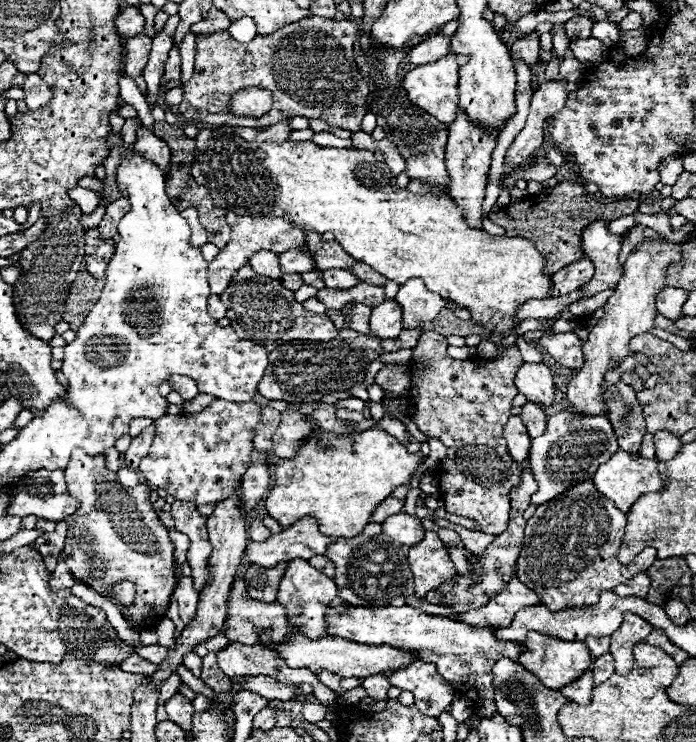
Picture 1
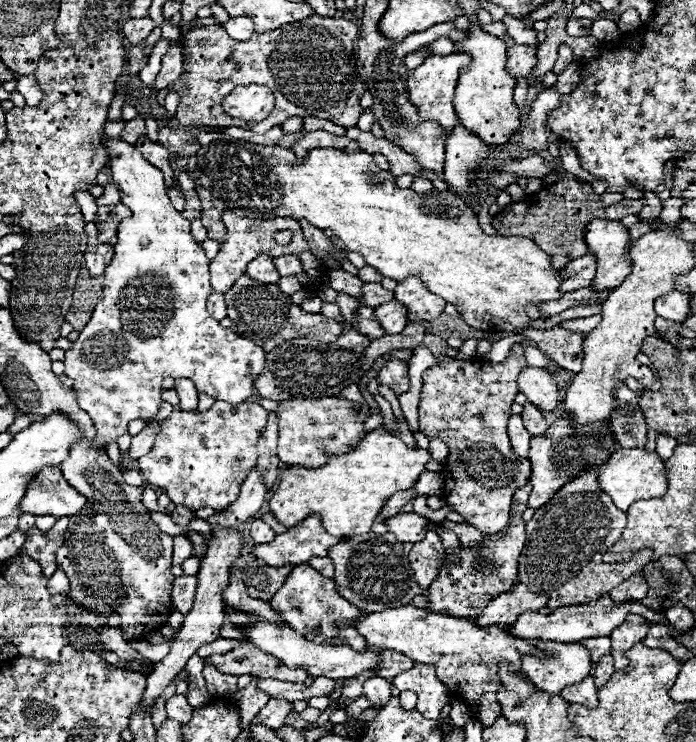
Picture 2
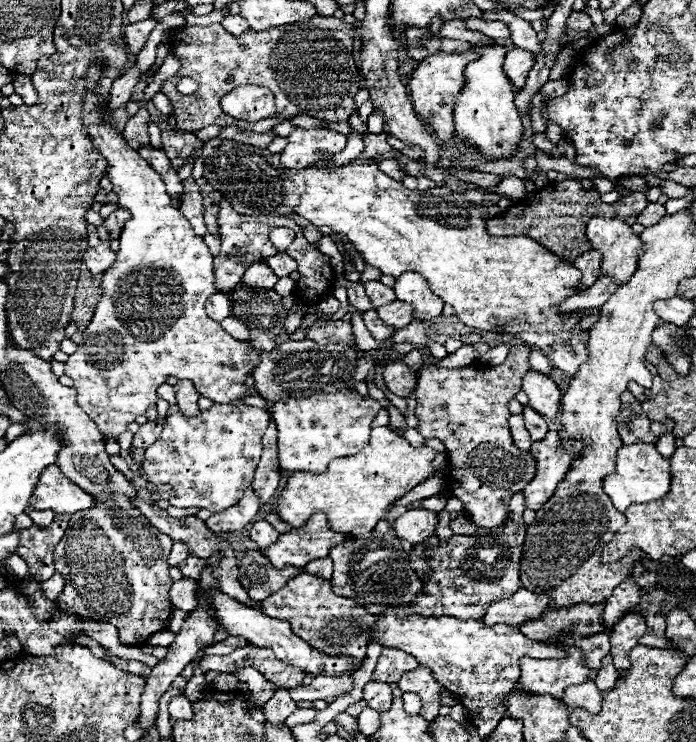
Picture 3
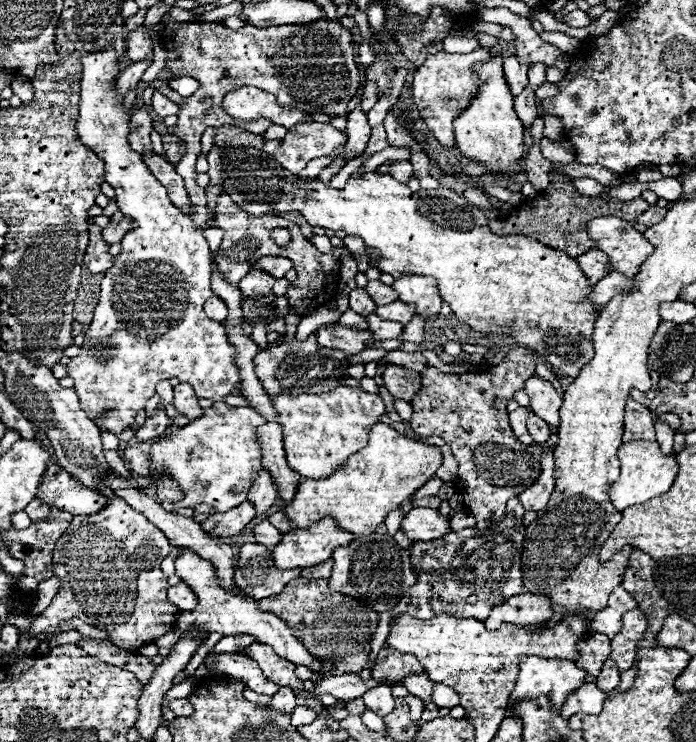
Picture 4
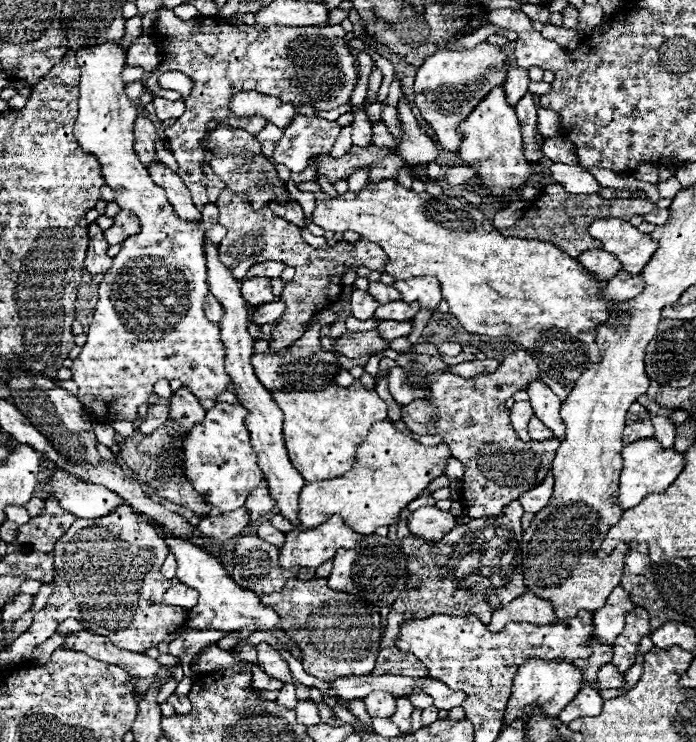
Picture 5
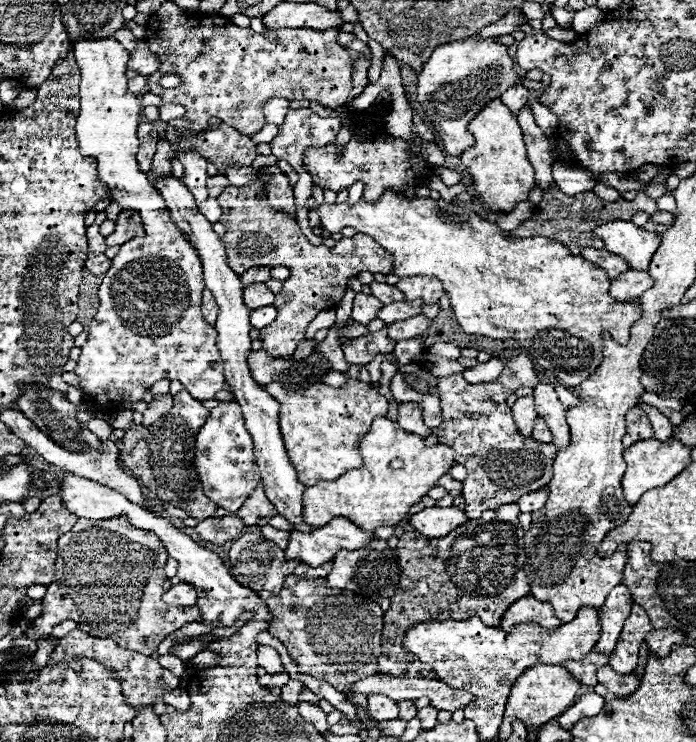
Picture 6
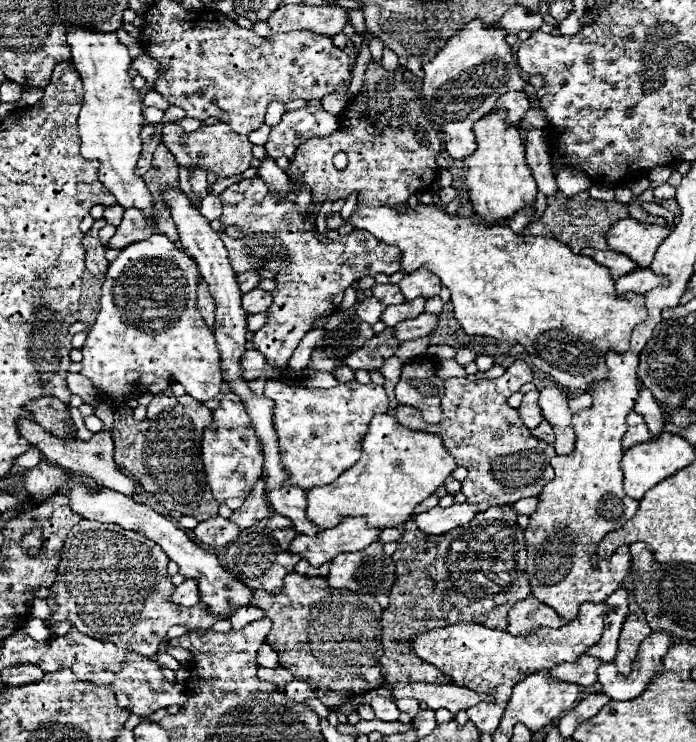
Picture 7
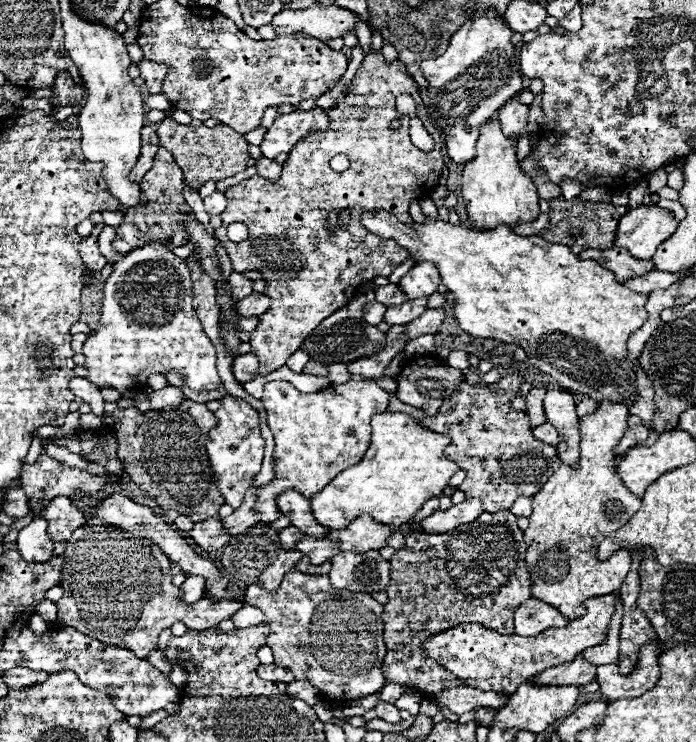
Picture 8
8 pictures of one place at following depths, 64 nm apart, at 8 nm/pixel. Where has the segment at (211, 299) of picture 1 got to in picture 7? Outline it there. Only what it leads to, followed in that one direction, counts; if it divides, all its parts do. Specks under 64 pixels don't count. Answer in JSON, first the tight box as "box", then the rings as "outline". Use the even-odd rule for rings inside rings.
{"box":[198,280,216,328],"outline":[[[200,280],[200,290],[198,290],[198,310],[202,314],[202,318],[206,320],[206,324],[210,328],[214,328],[214,312],[216,312],[216,304],[214,298],[208,292],[208,286],[204,280]]]}

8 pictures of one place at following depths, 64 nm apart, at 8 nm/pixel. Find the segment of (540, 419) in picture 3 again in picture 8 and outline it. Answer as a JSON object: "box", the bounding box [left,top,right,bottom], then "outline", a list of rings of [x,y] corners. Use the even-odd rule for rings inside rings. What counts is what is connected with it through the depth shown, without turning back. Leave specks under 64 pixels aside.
{"box":[534,422,558,446],"outline":[[[546,422],[546,424],[538,426],[538,428],[534,428],[534,436],[536,436],[538,440],[542,440],[542,442],[552,444],[552,446],[558,444],[558,432],[556,432],[556,428],[554,428],[550,422]]]}

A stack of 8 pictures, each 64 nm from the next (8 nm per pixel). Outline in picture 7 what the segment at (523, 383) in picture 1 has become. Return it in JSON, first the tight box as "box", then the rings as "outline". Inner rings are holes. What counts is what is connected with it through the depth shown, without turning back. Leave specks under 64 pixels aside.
{"box":[538,386,574,454],"outline":[[[546,386],[540,388],[540,398],[538,398],[542,418],[552,424],[554,430],[554,448],[558,454],[568,454],[574,448],[574,432],[572,432],[572,412],[562,398],[560,390],[556,386]]]}

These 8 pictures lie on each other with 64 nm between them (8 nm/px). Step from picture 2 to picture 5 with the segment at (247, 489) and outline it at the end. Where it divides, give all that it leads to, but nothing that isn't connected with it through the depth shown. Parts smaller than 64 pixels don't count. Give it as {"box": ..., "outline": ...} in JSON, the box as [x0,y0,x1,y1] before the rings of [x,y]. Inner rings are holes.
{"box":[198,508,250,540],"outline":[[[238,508],[234,512],[226,512],[226,514],[220,514],[220,516],[206,516],[198,524],[198,530],[206,538],[216,538],[216,540],[234,538],[244,530],[244,526],[248,526],[248,522],[250,522],[248,514],[250,514],[248,510]]]}

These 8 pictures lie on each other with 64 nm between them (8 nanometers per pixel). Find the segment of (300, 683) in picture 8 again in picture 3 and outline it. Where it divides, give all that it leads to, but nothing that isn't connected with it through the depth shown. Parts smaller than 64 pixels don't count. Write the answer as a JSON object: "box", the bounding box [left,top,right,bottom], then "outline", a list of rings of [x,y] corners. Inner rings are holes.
{"box":[264,688,296,726],"outline":[[[280,688],[280,690],[274,692],[274,696],[264,706],[264,716],[266,716],[266,722],[270,722],[274,726],[282,726],[284,720],[294,710],[296,710],[296,702],[288,696],[288,690],[286,688]]]}

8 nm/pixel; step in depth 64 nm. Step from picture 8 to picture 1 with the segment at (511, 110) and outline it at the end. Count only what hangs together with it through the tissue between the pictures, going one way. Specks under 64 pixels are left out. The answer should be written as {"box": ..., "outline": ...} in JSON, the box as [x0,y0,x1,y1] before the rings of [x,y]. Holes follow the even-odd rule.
{"box":[510,32,540,66],"outline":[[[532,32],[532,34],[516,40],[510,46],[510,54],[518,56],[518,58],[526,60],[530,66],[534,66],[538,62],[538,54],[540,54],[540,32]]]}

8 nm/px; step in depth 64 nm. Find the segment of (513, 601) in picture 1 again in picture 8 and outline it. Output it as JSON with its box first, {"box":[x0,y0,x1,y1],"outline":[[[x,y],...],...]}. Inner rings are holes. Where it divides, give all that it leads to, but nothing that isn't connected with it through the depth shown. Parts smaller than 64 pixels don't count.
{"box":[514,598,568,636],"outline":[[[536,598],[526,600],[514,610],[514,634],[518,636],[536,636],[546,628],[560,628],[566,624],[568,620],[560,616],[556,608]]]}

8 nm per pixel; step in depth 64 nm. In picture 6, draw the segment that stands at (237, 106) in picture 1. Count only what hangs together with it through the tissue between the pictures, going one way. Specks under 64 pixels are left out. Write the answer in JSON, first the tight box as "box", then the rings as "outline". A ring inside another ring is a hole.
{"box":[262,98,290,124],"outline":[[[270,98],[262,104],[262,110],[264,110],[264,116],[266,116],[266,122],[272,122],[272,124],[282,124],[288,110],[290,110],[290,102],[284,100],[284,98]]]}

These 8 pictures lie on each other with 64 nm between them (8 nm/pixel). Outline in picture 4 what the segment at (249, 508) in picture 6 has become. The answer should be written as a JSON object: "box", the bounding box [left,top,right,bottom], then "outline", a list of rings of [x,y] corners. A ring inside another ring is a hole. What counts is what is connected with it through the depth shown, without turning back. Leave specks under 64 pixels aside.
{"box":[248,468,278,514],"outline":[[[262,468],[258,472],[256,484],[252,484],[252,488],[248,492],[248,500],[252,500],[252,504],[254,504],[258,514],[264,514],[264,512],[268,512],[276,504],[276,498],[278,498],[276,482],[272,480],[270,472],[266,468]]]}

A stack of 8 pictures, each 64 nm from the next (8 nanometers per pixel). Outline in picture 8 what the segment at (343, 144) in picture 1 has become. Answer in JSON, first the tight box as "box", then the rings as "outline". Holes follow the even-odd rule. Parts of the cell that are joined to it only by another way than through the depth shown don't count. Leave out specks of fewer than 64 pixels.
{"box":[260,108,330,158],"outline":[[[322,108],[280,114],[276,124],[268,128],[264,142],[260,144],[262,154],[266,158],[276,158],[280,152],[288,154],[298,140],[310,136],[312,132],[328,130],[328,126],[330,126],[330,118]]]}

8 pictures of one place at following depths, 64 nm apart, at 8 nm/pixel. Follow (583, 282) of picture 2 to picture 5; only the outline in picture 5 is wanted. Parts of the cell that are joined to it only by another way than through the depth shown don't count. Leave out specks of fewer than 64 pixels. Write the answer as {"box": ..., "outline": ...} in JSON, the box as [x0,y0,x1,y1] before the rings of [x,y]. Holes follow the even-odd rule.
{"box":[578,250,620,280],"outline":[[[586,250],[578,262],[594,274],[596,280],[608,280],[612,278],[616,272],[620,272],[620,262],[612,260],[612,256],[608,256],[608,252],[604,250]]]}

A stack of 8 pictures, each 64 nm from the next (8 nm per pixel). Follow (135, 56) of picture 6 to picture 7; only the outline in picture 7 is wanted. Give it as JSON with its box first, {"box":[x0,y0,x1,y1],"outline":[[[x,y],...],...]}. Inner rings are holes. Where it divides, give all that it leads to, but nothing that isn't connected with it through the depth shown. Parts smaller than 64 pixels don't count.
{"box":[132,52,162,86],"outline":[[[142,52],[140,56],[136,56],[132,60],[132,68],[138,70],[138,74],[142,78],[146,78],[146,82],[152,86],[152,80],[156,80],[156,76],[162,72],[162,66],[158,60],[154,60],[152,56],[148,56],[146,52]]]}

